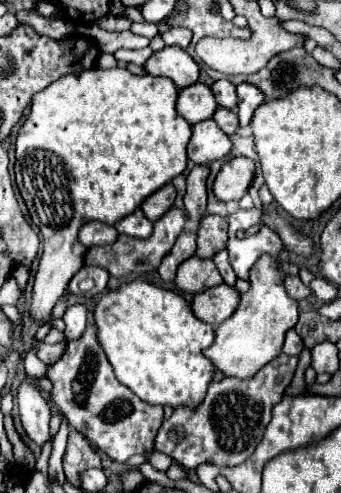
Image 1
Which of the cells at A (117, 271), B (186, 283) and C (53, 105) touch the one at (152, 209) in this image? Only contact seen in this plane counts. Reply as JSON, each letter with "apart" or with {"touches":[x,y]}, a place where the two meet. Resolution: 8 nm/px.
{"A":{"touches":[163,214]},"B":"apart","C":{"touches":[153,192]}}

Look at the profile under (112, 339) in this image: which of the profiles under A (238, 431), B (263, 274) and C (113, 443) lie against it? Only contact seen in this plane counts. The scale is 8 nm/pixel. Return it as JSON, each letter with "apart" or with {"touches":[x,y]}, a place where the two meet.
{"A":{"touches":[199,404]},"B":{"touches":[208,347]},"C":{"touches":[113,370]}}

